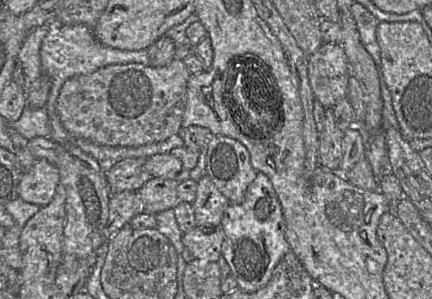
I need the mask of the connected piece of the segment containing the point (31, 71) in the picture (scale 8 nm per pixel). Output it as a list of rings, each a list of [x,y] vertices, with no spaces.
[[[45,23],[28,32],[17,55],[17,62],[22,66],[25,75],[25,91],[42,74],[40,47],[42,40],[48,32],[48,24]]]

